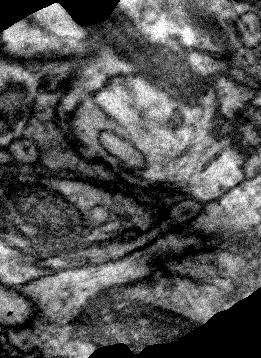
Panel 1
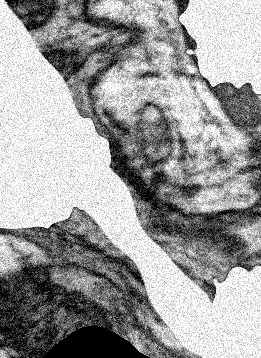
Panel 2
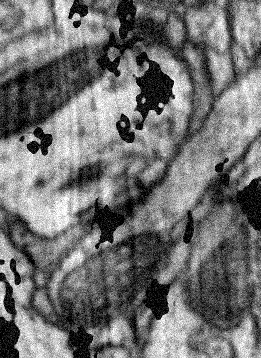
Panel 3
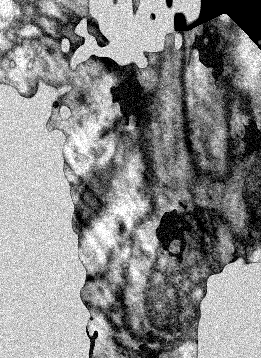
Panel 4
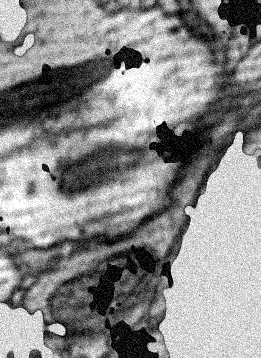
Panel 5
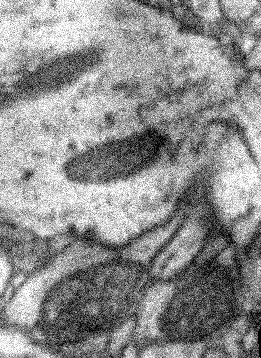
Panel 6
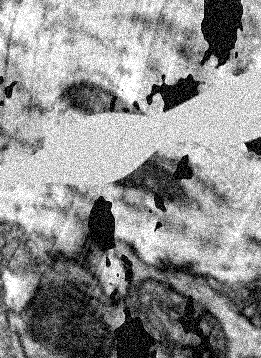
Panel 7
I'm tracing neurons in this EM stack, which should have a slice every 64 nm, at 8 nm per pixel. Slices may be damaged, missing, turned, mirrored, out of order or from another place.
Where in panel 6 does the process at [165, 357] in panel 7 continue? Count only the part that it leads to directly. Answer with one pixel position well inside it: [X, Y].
[119, 339]

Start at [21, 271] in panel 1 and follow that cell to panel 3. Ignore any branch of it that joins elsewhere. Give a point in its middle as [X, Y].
[120, 330]

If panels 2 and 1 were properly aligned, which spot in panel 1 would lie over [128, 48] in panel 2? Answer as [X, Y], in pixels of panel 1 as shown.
[55, 84]

